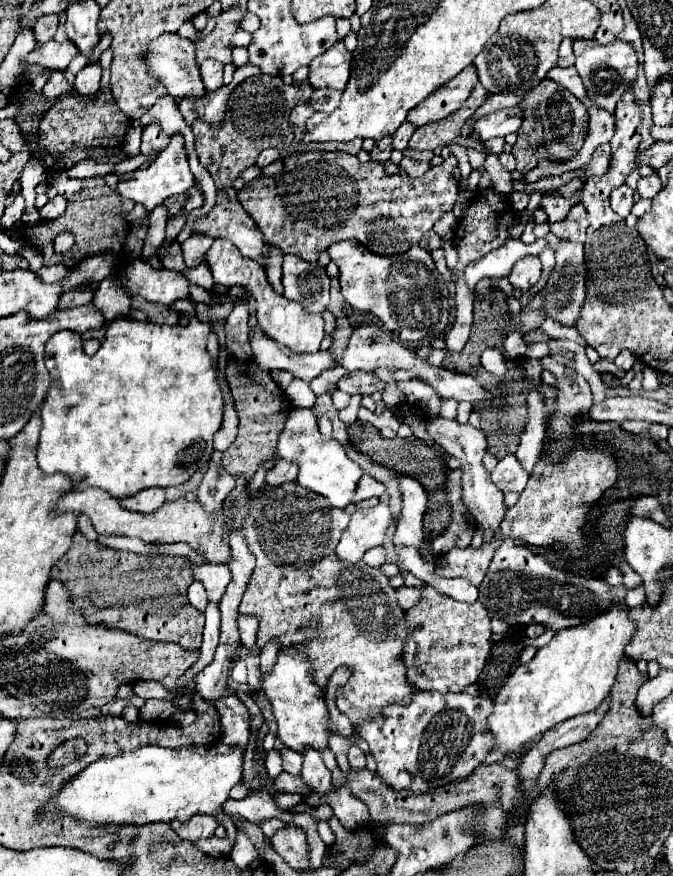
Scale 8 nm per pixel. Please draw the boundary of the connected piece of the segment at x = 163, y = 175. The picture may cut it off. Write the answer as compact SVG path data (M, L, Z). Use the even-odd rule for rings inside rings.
M174 134L170 138L168 148L162 154L158 154L158 158L148 168L140 168L140 170L128 172L128 178L118 182L116 192L122 198L130 198L130 200L134 200L138 204L144 204L146 210L150 210L150 212L158 204L162 204L168 196L186 192L190 186L194 186L194 176L192 176L192 172L188 168L188 158L186 158L186 152L184 152L182 144L184 144L184 138L180 134Z

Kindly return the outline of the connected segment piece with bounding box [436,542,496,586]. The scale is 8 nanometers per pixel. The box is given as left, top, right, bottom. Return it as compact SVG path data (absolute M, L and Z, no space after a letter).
M496 542L484 544L482 548L456 548L450 550L446 556L438 560L436 572L446 578L466 578L474 586L480 586L484 580L484 574L488 570L488 564L492 560L492 554L496 550Z

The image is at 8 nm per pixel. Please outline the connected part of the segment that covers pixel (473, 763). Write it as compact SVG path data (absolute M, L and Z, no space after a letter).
M416 690L406 706L384 706L380 712L370 714L354 724L354 732L368 742L370 752L376 760L376 774L382 778L382 782L386 782L392 790L410 790L410 794L424 794L470 776L474 768L484 762L484 758L492 750L492 734L488 734L486 726L490 712L492 700L486 696L472 696L468 692L438 694L434 690Z

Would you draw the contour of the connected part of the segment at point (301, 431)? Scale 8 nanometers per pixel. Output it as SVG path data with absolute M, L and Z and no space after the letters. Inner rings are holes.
M292 408L286 426L282 428L282 432L278 434L278 446L276 452L280 458L296 462L298 464L298 478L296 482L300 486L304 486L306 490L312 490L316 494L322 494L324 498L328 498L328 502L334 508L344 508L352 502L356 484L362 476L362 470L356 462L352 462L346 452L344 446L334 440L334 438L326 438L316 424L316 418L312 414L312 410L308 408Z

